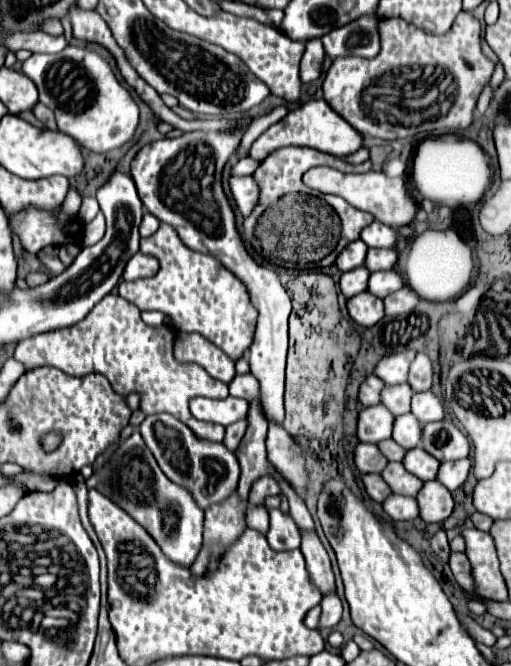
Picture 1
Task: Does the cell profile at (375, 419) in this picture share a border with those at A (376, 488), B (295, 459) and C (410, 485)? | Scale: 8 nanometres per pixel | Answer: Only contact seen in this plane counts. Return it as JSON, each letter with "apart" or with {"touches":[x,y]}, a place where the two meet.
{"A":"apart","B":"apart","C":"apart"}

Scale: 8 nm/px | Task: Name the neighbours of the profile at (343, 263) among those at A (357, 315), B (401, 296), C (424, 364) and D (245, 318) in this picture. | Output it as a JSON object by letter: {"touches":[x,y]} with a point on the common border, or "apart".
{"A":"apart","B":"apart","C":"apart","D":"apart"}

